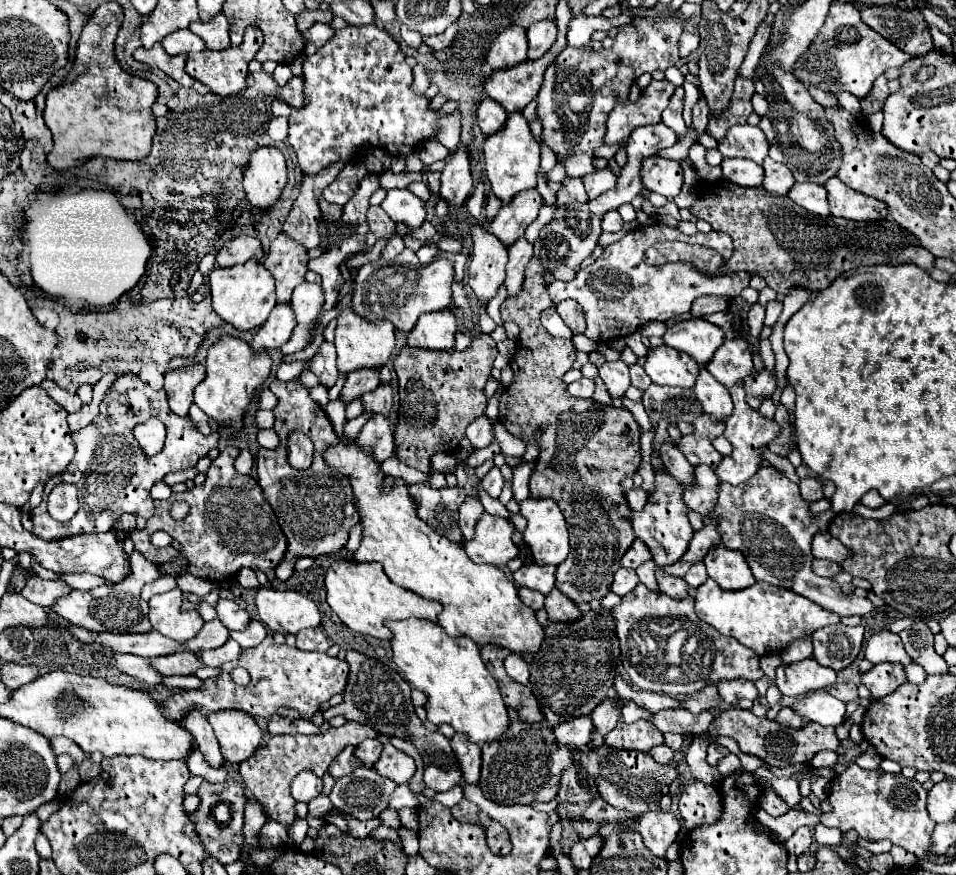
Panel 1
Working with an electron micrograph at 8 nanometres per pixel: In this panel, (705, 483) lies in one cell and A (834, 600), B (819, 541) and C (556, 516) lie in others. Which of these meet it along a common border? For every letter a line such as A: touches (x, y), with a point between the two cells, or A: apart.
A: touches (717, 498)
B: apart
C: apart

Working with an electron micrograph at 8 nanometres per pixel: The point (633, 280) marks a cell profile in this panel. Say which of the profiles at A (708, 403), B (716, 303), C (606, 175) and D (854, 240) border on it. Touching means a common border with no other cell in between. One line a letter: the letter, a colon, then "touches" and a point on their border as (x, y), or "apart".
A: apart
B: touches (709, 295)
C: apart
D: touches (727, 233)

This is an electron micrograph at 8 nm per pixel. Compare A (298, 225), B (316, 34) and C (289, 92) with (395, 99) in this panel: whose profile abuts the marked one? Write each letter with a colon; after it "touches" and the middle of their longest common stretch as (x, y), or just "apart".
A: touches (324, 169)
B: touches (322, 45)
C: touches (301, 95)

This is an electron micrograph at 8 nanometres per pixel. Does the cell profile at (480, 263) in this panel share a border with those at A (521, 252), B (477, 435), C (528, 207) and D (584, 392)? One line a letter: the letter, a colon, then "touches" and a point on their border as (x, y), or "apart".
A: touches (505, 266)
B: apart
C: touches (494, 236)
D: apart

